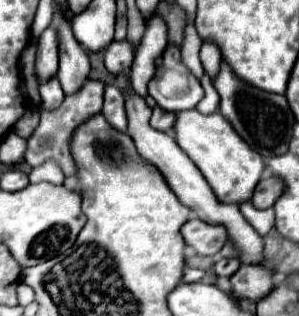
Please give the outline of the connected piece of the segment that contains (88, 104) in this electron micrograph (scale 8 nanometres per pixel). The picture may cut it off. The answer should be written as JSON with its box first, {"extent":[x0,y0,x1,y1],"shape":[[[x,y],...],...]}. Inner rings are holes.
{"extent":[24,79,104,175],"shape":[[[88,79],[80,87],[80,91],[64,97],[64,103],[60,105],[60,109],[56,109],[54,113],[40,113],[40,123],[38,123],[36,131],[28,137],[24,161],[32,167],[38,167],[44,161],[54,159],[66,175],[72,175],[74,165],[72,165],[72,157],[68,157],[68,137],[72,137],[72,129],[76,129],[76,125],[80,125],[80,121],[84,121],[84,117],[90,117],[92,113],[100,113],[102,93],[104,93],[104,83]]]}

